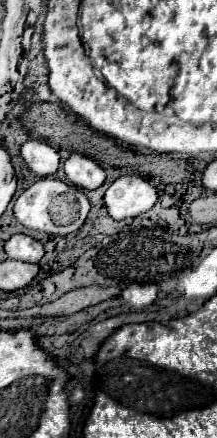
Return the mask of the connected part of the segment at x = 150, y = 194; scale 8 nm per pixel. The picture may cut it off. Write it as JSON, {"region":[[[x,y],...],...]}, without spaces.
{"region":[[[139,174],[117,178],[105,192],[105,206],[115,220],[145,214],[157,202],[157,188]]]}

